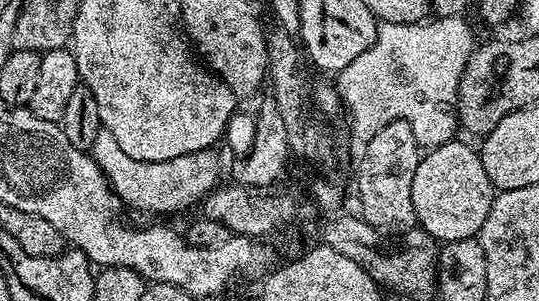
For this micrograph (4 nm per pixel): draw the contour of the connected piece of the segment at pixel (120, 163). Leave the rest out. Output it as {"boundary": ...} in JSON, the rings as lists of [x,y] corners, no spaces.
{"boundary":[[[104,128],[99,136],[95,136],[91,153],[122,203],[128,209],[130,206],[149,214],[177,214],[196,202],[198,205],[218,185],[217,177],[221,174],[221,162],[213,155],[212,149],[187,152],[183,156],[175,156],[175,160],[131,160],[131,156],[119,148],[115,136]]]}

